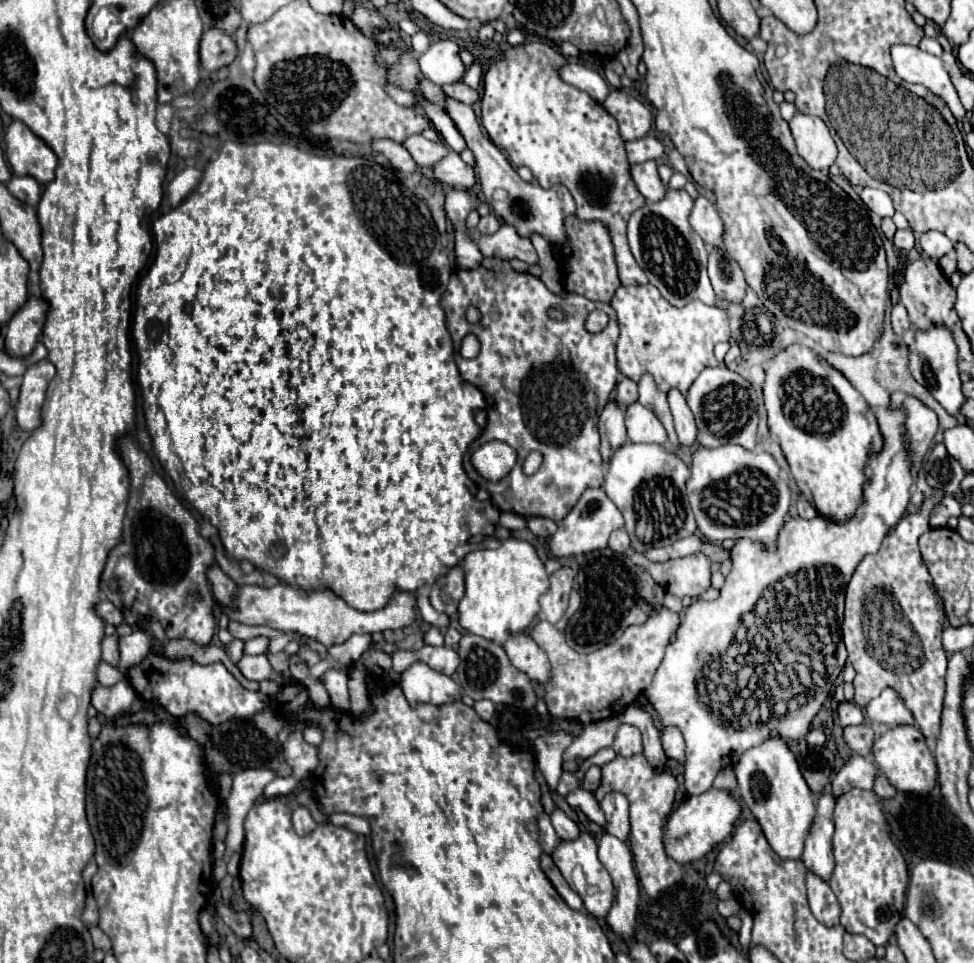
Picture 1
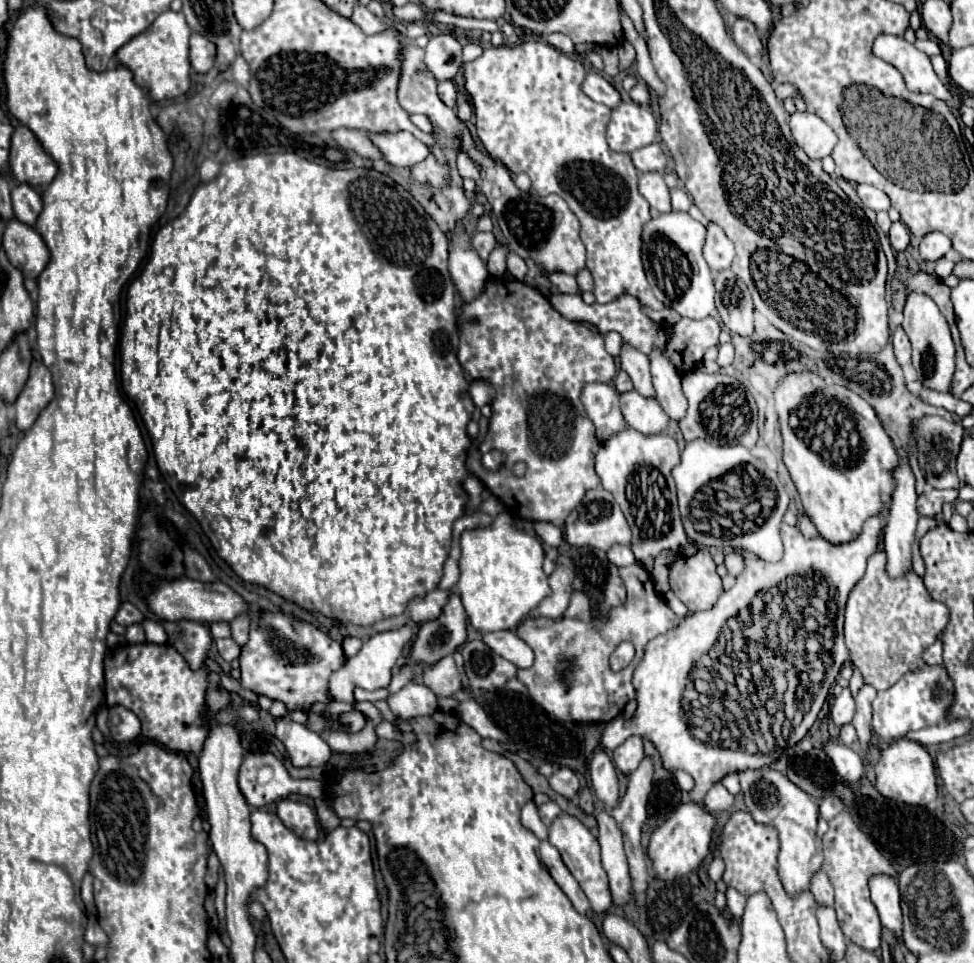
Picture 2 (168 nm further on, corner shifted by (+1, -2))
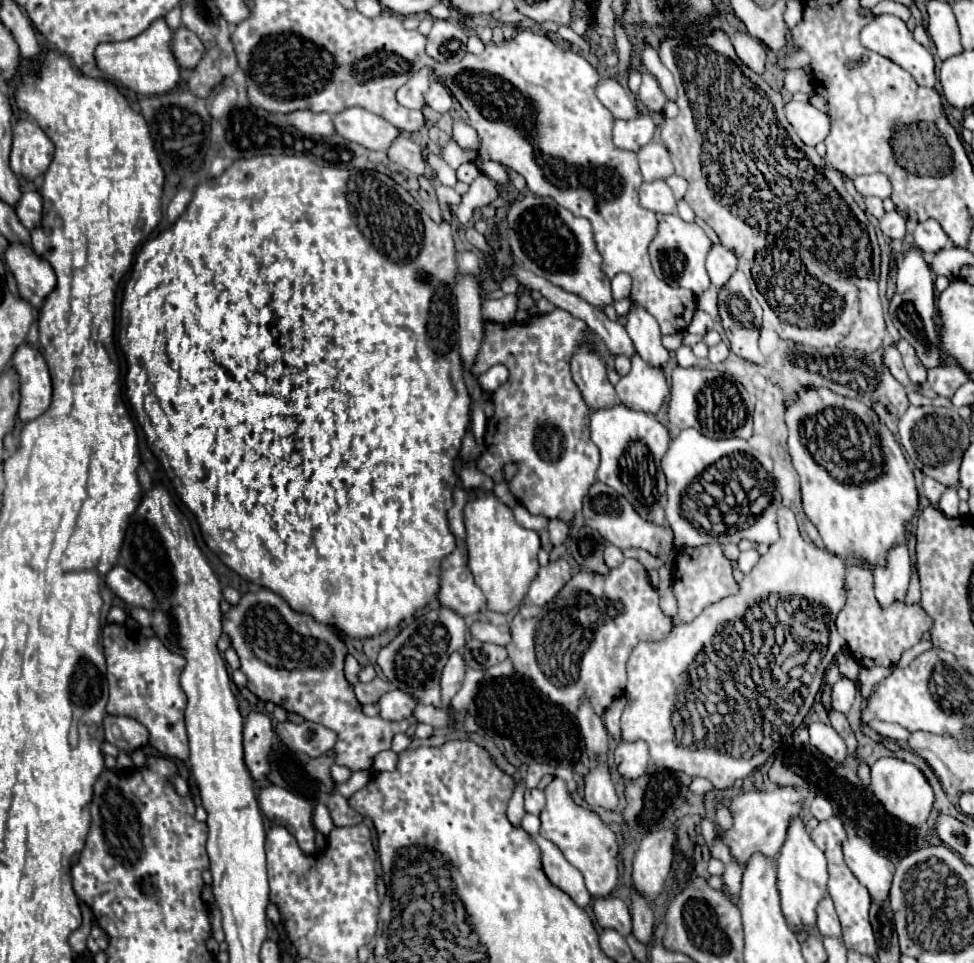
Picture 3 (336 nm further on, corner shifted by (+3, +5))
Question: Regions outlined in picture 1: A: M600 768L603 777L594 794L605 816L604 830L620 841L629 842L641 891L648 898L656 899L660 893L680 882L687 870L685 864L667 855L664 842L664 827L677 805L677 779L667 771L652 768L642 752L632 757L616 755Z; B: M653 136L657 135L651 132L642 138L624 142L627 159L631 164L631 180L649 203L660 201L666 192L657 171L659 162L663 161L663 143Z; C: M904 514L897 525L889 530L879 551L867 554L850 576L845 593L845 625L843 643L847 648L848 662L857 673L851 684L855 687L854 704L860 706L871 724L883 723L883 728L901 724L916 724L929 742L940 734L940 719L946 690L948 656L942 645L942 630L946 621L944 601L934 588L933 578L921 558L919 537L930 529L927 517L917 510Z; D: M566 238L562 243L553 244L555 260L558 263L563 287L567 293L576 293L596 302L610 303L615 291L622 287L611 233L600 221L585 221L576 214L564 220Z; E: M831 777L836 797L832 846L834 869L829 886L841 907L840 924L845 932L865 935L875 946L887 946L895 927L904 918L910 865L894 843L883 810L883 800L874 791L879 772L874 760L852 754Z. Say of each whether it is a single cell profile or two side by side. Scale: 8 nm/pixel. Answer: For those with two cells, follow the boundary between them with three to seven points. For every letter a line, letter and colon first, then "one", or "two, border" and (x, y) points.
A: two, border (601, 801), (608, 792), (612, 791), (622, 792), (626, 796), (629, 804), (629, 841)
B: two, border (659, 161), (649, 159), (631, 165)
C: two, border (863, 709), (885, 687), (889, 687), (894, 690), (904, 706), (912, 714), (915, 723)
D: one
E: two, border (873, 790), (853, 787), (836, 797)

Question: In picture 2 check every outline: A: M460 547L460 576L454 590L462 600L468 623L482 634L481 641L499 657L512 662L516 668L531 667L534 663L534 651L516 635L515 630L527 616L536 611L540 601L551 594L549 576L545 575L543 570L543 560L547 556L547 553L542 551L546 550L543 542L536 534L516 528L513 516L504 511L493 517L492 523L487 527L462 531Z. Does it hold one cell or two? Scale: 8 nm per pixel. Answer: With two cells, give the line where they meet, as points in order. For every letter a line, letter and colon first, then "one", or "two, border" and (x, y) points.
A: two, border (514, 630), (493, 630), (482, 634)

